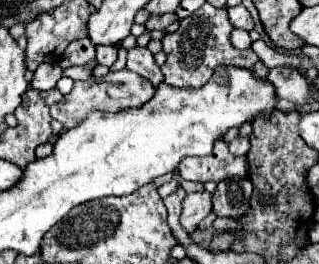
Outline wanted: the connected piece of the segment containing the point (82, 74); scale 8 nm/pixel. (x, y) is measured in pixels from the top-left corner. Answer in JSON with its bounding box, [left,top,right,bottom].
[64,61,98,81]

